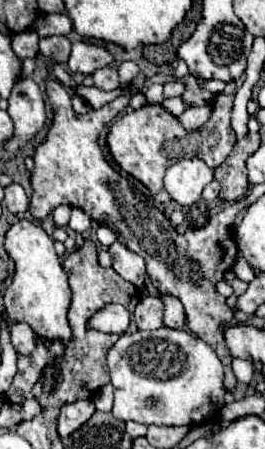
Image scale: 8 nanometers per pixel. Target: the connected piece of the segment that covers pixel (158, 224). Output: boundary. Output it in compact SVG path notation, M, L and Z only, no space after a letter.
M57 80L47 82L47 96L55 116L45 142L35 150L33 198L29 206L31 216L35 220L45 220L55 206L67 204L81 208L95 222L111 226L123 246L145 258L147 274L157 292L171 294L181 300L187 312L189 330L217 352L225 366L225 388L233 394L237 380L231 370L231 354L223 336L223 324L227 324L233 314L225 304L225 296L215 290L215 282L223 280L223 274L235 266L239 250L231 234L235 230L235 216L249 204L249 200L243 198L233 202L221 212L211 214L203 226L193 226L185 234L179 234L163 216L163 212L157 210L133 186L131 178L121 176L111 168L97 142L105 124L109 124L121 110L125 110L133 96L123 94L103 108L89 110L87 114L77 114L73 110L69 92Z

